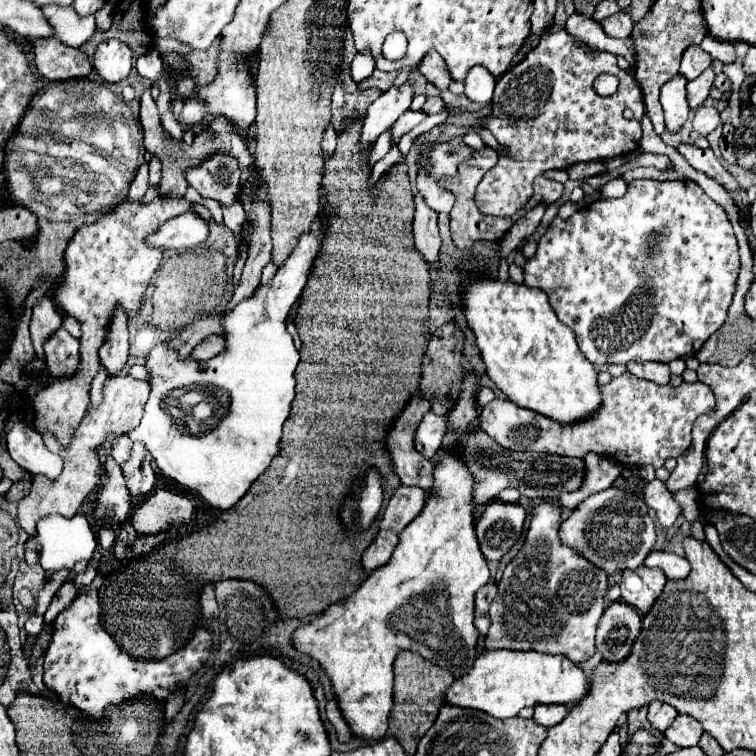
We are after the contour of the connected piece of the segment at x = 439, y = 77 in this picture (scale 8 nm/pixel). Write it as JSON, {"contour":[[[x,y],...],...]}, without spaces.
{"contour":[[[429,52],[423,62],[419,64],[419,70],[421,74],[431,82],[435,84],[441,92],[449,88],[449,82],[451,82],[451,74],[447,70],[447,64],[441,56],[437,56],[437,52]]]}

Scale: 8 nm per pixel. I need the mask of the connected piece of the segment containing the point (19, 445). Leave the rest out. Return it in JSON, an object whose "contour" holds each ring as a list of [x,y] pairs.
{"contour":[[[17,422],[5,436],[9,456],[29,474],[57,480],[63,468],[63,460],[57,452],[51,452],[43,438],[27,422]]]}

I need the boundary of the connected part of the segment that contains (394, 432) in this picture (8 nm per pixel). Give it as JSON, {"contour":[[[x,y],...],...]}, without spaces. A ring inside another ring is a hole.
{"contour":[[[411,400],[387,436],[387,448],[393,456],[395,472],[401,478],[403,486],[419,486],[423,490],[431,490],[433,486],[433,464],[423,458],[413,446],[415,428],[423,414],[429,410],[429,400]]]}

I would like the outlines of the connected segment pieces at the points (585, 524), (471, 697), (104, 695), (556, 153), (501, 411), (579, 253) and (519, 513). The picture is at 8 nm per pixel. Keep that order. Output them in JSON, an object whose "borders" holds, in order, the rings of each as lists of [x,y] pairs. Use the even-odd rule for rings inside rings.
{"borders":[[[[613,484],[611,488],[589,496],[571,512],[561,524],[561,542],[575,548],[605,572],[615,574],[635,570],[643,564],[655,544],[655,526],[647,514],[647,504],[639,496]]],[[[493,650],[481,652],[471,666],[471,672],[459,676],[451,688],[445,692],[443,702],[461,708],[481,710],[493,718],[505,720],[519,714],[525,706],[539,704],[573,704],[575,700],[585,698],[589,692],[587,674],[567,660],[565,656],[551,656],[539,652],[509,652]]],[[[85,592],[79,594],[71,606],[67,606],[53,620],[53,636],[43,662],[43,680],[65,706],[69,704],[83,714],[103,714],[105,706],[119,706],[119,702],[141,698],[167,702],[171,694],[187,688],[191,676],[195,676],[207,664],[211,648],[213,632],[201,620],[193,640],[189,640],[189,644],[185,644],[179,652],[173,652],[163,660],[135,658],[123,652],[119,644],[115,644],[115,638],[103,628],[99,594]]],[[[565,30],[551,36],[553,40],[541,40],[521,64],[497,80],[491,104],[493,112],[489,118],[483,118],[483,124],[509,148],[511,156],[501,156],[501,162],[477,186],[475,202],[483,214],[499,218],[513,216],[527,204],[533,180],[545,170],[565,170],[579,162],[611,160],[639,148],[639,118],[645,114],[645,104],[633,76],[621,70],[617,58],[609,52],[591,58],[573,44]],[[603,72],[619,78],[617,92],[607,98],[593,92],[593,80]],[[625,110],[633,112],[633,120],[623,116]]],[[[625,372],[613,378],[609,384],[601,386],[603,406],[601,410],[579,424],[559,426],[557,422],[525,410],[511,400],[491,400],[481,410],[481,430],[485,430],[503,448],[513,448],[517,452],[541,452],[541,454],[561,454],[569,458],[583,458],[589,452],[611,456],[625,466],[653,466],[661,468],[667,458],[681,456],[691,444],[691,426],[697,416],[707,414],[715,408],[713,392],[701,384],[681,384],[681,386],[659,386],[649,380],[635,378]]],[[[633,180],[633,182],[629,182],[627,194],[621,198],[615,198],[615,200],[601,198],[601,200],[577,210],[567,220],[561,220],[559,216],[553,218],[551,226],[547,228],[547,232],[541,236],[541,240],[537,244],[535,256],[525,262],[523,274],[525,274],[525,282],[523,282],[525,286],[539,288],[549,296],[549,304],[553,306],[557,318],[563,324],[567,324],[569,328],[573,328],[573,332],[577,336],[577,344],[579,344],[583,356],[591,364],[595,364],[595,366],[627,364],[631,360],[633,362],[647,362],[647,360],[671,362],[675,358],[695,354],[707,342],[707,338],[725,322],[727,310],[729,310],[733,294],[735,294],[735,282],[739,276],[739,246],[737,246],[737,238],[733,234],[733,226],[727,220],[725,210],[717,202],[713,202],[703,192],[703,188],[697,186],[693,180],[673,180],[673,182]]],[[[499,500],[487,504],[481,518],[475,522],[481,554],[487,560],[501,560],[501,556],[517,542],[525,516],[527,512],[519,504]]]]}

